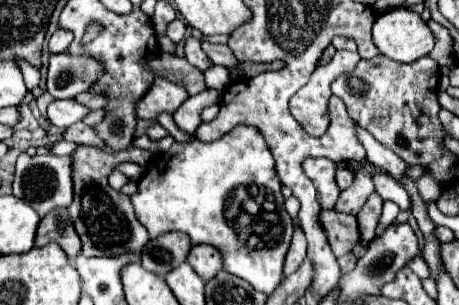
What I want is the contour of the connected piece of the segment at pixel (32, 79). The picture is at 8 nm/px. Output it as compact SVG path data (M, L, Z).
M22 63L22 73L24 73L24 83L26 83L28 91L38 87L38 83L40 83L40 71L38 69L34 69L30 63Z

